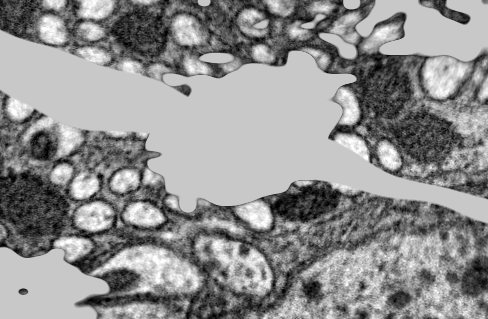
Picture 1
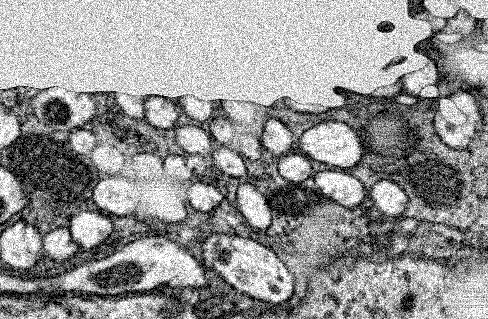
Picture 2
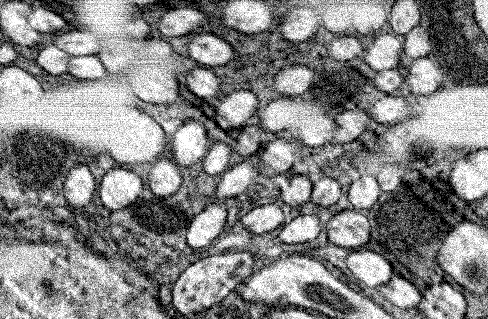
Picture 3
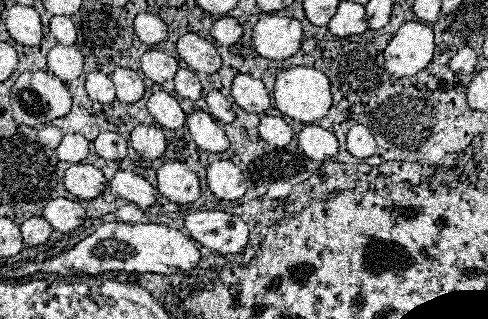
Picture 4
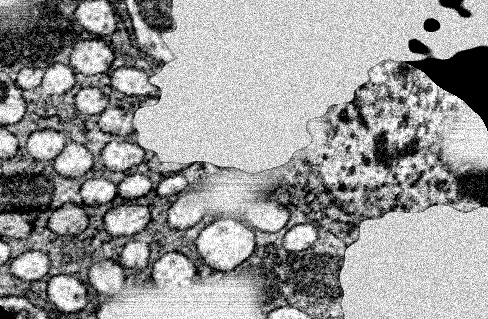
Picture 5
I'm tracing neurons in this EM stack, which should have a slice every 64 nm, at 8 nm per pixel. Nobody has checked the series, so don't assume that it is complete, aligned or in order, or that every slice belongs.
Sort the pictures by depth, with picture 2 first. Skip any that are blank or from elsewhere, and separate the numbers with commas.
2, 3, 1, 5, 4

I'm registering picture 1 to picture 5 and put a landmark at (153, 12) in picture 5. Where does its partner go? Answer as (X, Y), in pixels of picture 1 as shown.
(119, 281)

